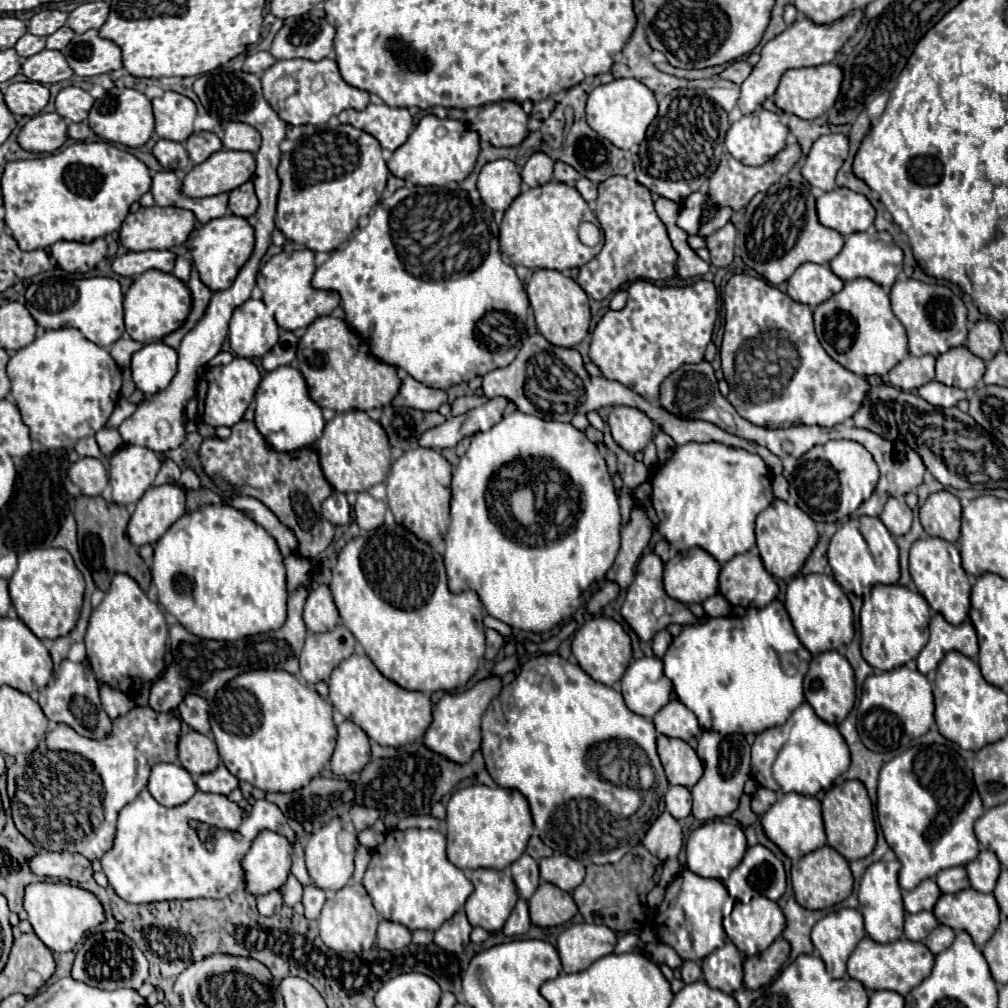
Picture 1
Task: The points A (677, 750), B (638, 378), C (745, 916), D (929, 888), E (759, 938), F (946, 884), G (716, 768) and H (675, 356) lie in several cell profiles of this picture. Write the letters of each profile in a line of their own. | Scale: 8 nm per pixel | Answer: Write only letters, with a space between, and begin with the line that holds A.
A
B H
C E
D
F
G

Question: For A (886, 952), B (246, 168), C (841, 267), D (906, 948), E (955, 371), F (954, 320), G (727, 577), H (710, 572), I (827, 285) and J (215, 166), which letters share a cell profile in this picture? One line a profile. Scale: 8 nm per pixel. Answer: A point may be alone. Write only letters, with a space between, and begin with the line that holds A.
A D
B J
C
E
F
G
H
I

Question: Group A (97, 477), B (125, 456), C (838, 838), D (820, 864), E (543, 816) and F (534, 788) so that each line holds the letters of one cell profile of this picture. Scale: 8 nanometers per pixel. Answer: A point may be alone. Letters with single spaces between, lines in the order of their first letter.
A
B
C
D
E F

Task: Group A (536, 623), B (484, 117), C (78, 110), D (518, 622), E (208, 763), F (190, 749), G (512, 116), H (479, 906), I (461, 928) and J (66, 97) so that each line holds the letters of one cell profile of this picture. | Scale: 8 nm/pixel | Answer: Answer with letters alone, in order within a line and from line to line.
A D
B G
C J
E F
H
I

